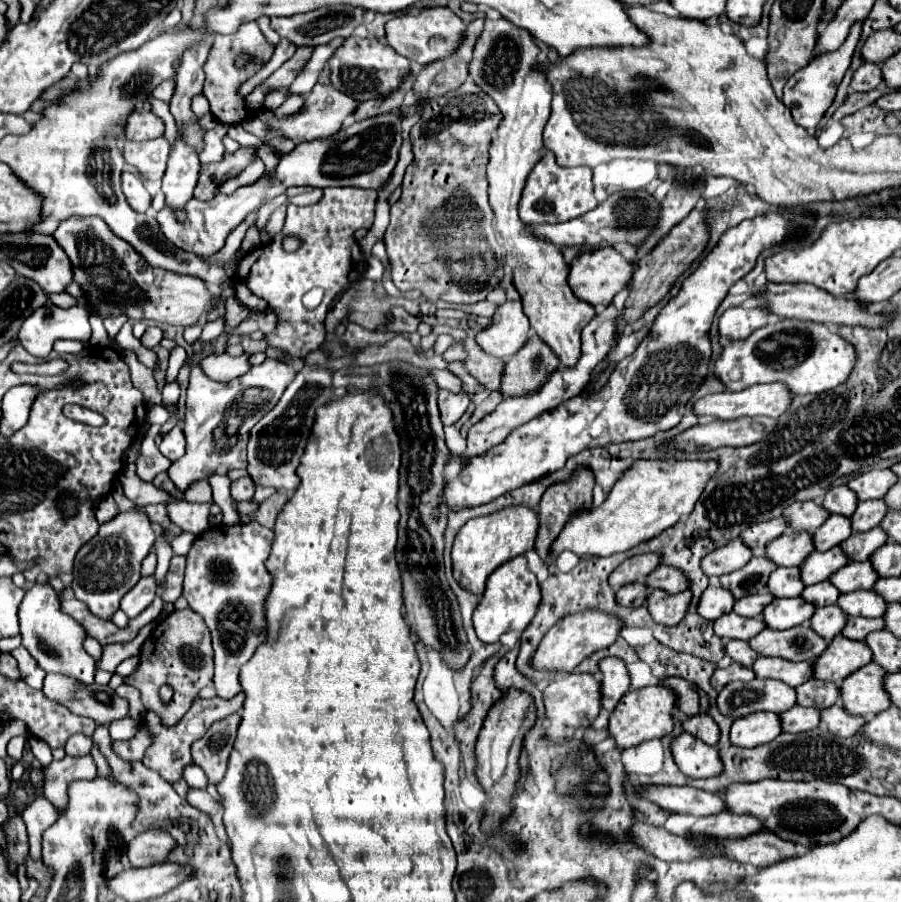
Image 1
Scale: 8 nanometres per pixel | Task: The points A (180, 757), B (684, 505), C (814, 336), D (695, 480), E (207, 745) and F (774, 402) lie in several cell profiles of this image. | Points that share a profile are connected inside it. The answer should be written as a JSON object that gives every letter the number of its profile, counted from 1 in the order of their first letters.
{"A":1,"B":2,"C":3,"D":2,"E":4,"F":5}

